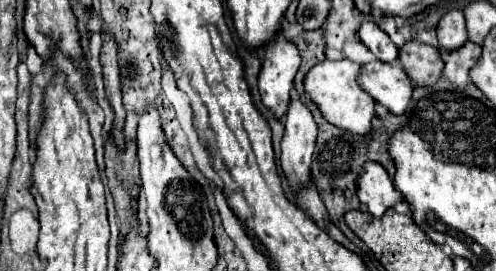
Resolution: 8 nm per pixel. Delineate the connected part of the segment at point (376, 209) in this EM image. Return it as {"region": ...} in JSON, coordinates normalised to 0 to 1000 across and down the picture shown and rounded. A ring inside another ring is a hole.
{"region":[[[738,594],[722,638],[718,720],[754,801],[770,801],[778,771],[810,742],[810,712],[790,683],[778,624],[758,594]]]}

